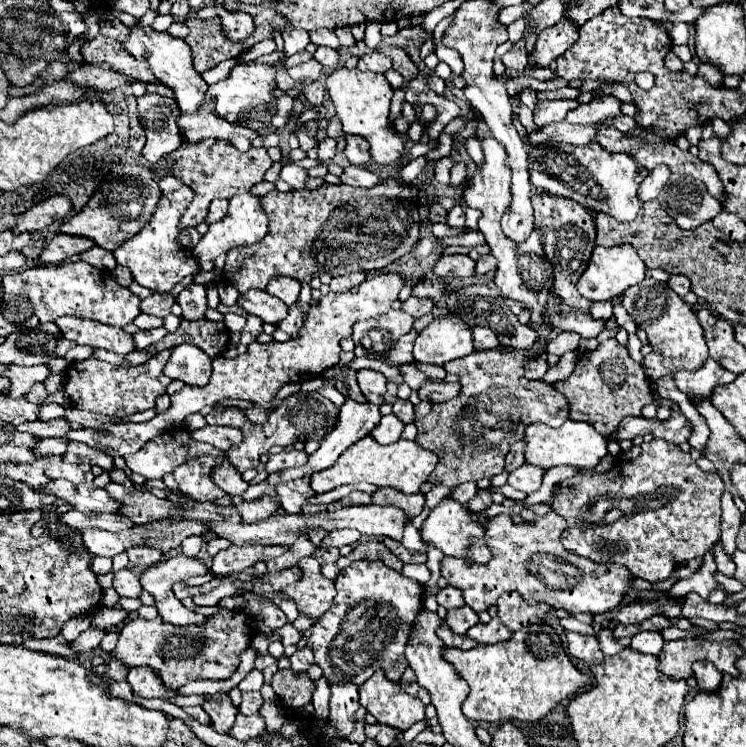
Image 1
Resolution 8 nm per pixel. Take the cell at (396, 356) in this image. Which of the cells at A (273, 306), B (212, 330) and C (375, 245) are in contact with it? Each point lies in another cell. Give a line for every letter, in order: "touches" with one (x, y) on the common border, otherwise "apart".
A: apart
B: apart
C: apart

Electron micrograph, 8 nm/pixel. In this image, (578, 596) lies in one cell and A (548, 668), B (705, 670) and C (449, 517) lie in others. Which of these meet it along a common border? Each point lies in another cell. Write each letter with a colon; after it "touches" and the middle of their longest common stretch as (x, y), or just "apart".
A: apart
B: apart
C: touches (473, 559)

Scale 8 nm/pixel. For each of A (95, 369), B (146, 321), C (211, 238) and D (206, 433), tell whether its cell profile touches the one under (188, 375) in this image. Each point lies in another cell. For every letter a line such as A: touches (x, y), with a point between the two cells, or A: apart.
A: touches (164, 366)
B: apart
C: apart
D: apart

